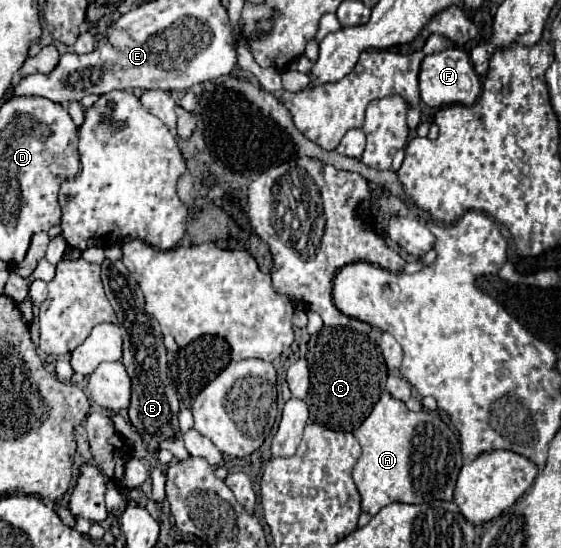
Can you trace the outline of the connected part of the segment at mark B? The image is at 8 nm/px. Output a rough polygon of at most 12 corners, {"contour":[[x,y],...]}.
{"contour":[[105,259],[123,329],[131,425],[151,449],[189,459],[159,323],[121,261]]}

